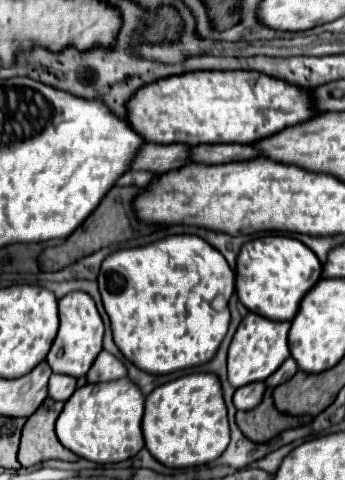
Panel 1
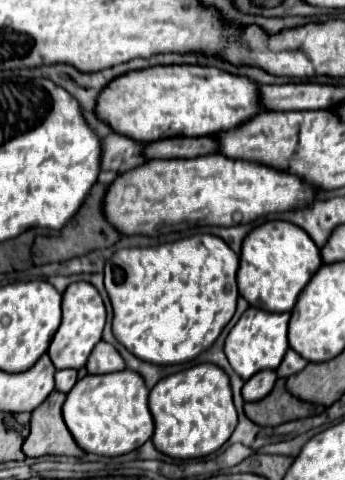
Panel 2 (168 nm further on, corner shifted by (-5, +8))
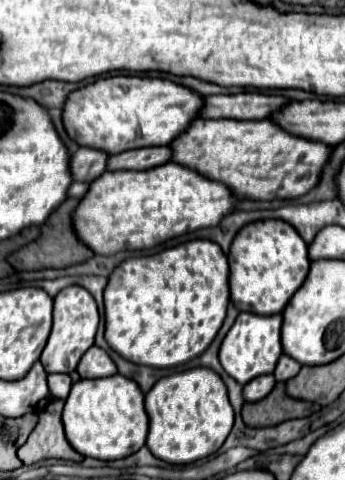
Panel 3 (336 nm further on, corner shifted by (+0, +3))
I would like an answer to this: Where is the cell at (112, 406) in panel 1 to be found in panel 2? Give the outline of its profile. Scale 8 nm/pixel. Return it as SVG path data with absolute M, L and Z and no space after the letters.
M132 370L84 376L70 390L62 414L78 446L100 456L120 456L132 452L154 434L154 420L148 408L148 388L142 376Z

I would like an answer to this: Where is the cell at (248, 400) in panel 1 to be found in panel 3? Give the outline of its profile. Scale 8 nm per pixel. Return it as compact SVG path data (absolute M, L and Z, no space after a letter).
M273 375L257 377L257 379L249 381L249 385L243 387L243 397L245 397L245 401L261 401L263 397L267 397L271 393L273 385L275 385Z

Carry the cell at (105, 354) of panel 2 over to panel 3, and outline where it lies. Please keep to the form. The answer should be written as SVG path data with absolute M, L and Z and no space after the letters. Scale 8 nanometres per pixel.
M93 345L79 361L77 371L83 379L99 379L99 377L109 377L117 373L115 363L111 361L111 357L99 349L97 345Z

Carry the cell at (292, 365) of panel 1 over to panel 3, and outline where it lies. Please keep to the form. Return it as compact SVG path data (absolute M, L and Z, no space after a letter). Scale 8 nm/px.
M281 355L279 363L277 363L275 371L273 371L273 375L275 375L277 381L289 381L291 377L295 377L299 373L299 369L301 369L301 363L297 363L295 359L291 359L289 355Z

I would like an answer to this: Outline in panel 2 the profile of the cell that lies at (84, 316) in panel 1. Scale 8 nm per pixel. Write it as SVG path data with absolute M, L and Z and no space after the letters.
M74 282L62 294L62 324L54 334L48 356L58 370L82 368L92 352L92 348L102 340L102 328L106 322L106 308L98 290L90 282Z

